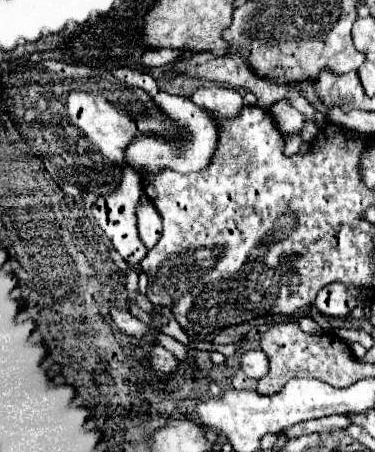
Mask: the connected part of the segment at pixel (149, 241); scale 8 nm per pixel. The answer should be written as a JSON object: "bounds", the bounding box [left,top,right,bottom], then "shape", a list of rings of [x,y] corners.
{"bounds":[137,207,162,247],"shape":[[[137,207],[137,228],[145,247],[155,247],[162,232],[162,218],[155,207]]]}

